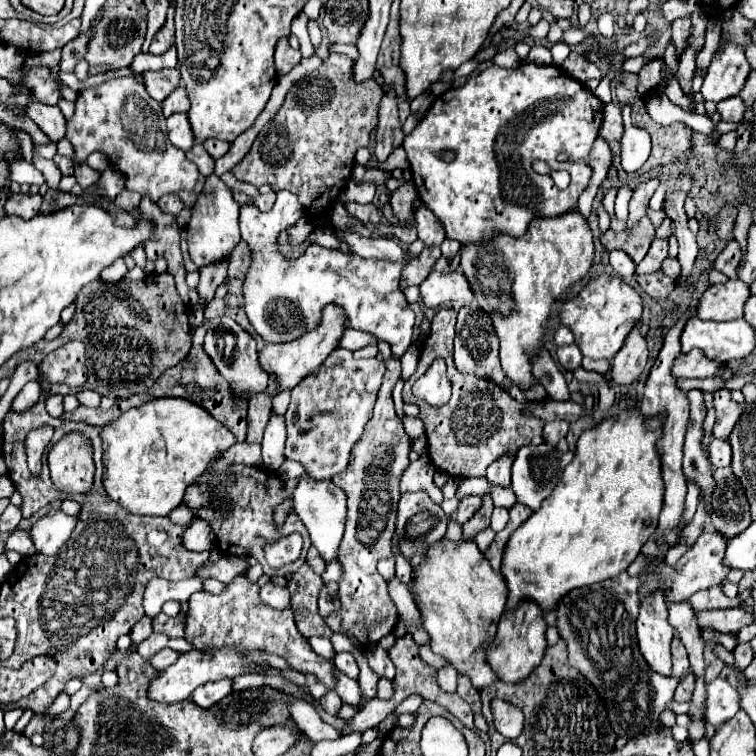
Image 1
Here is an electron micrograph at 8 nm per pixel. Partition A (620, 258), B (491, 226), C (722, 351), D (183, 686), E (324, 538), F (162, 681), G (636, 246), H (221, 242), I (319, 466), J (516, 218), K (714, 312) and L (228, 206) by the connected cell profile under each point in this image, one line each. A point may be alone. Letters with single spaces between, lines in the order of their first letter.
A
B J
C
D F
E
G
H L
I
K

